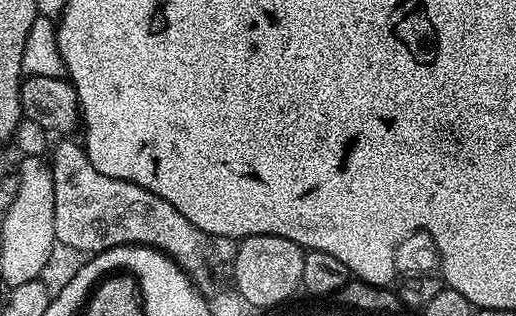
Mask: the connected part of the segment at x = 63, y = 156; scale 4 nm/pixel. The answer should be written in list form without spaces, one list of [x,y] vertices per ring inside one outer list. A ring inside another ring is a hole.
[[[63,138],[53,152],[50,168],[55,186],[55,236],[58,245],[65,245],[84,254],[96,254],[105,249],[118,248],[119,245],[136,244],[156,247],[176,261],[187,276],[203,274],[203,260],[197,246],[210,247],[209,238],[189,219],[183,217],[166,199],[159,198],[155,192],[144,190],[130,180],[107,178],[94,171],[85,157],[85,147],[73,138]]]

